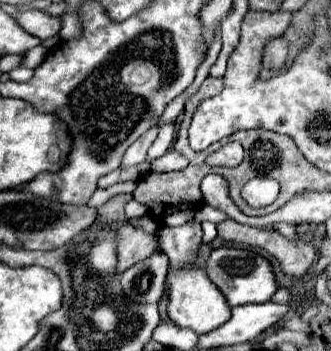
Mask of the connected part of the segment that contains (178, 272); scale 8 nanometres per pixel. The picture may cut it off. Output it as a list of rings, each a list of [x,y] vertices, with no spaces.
[[[196,220],[186,222],[176,228],[160,228],[158,230],[160,250],[170,258],[170,294],[168,294],[168,316],[174,324],[194,330],[196,334],[206,334],[230,318],[230,306],[224,300],[224,294],[210,282],[206,272],[196,264],[198,250],[202,244],[202,228]]]

